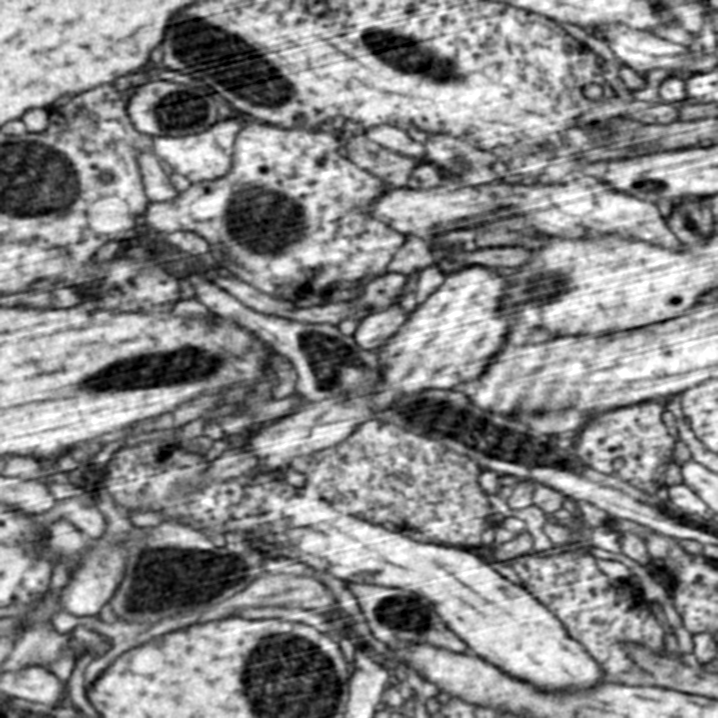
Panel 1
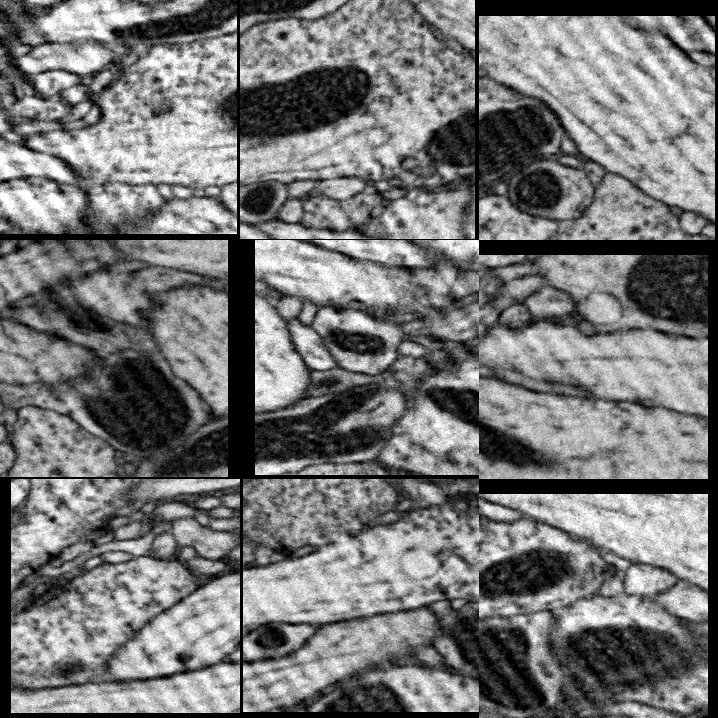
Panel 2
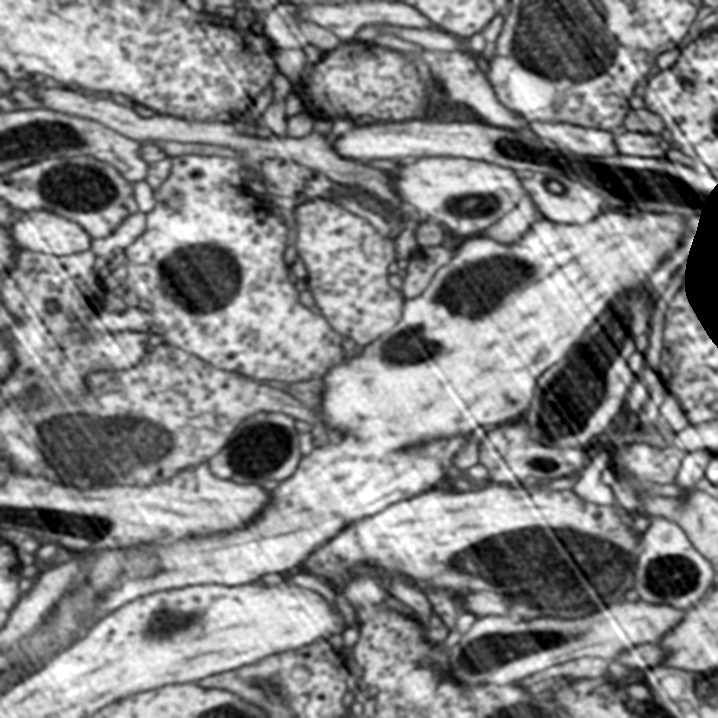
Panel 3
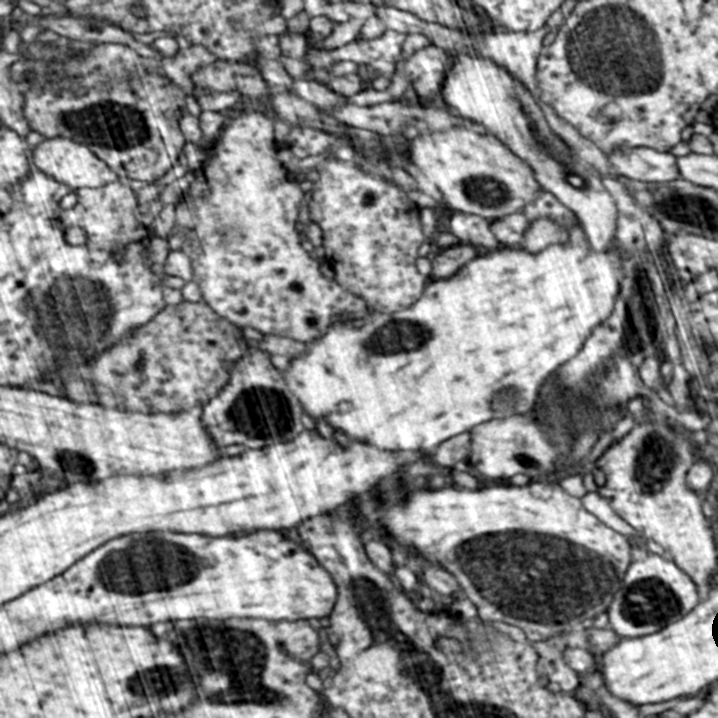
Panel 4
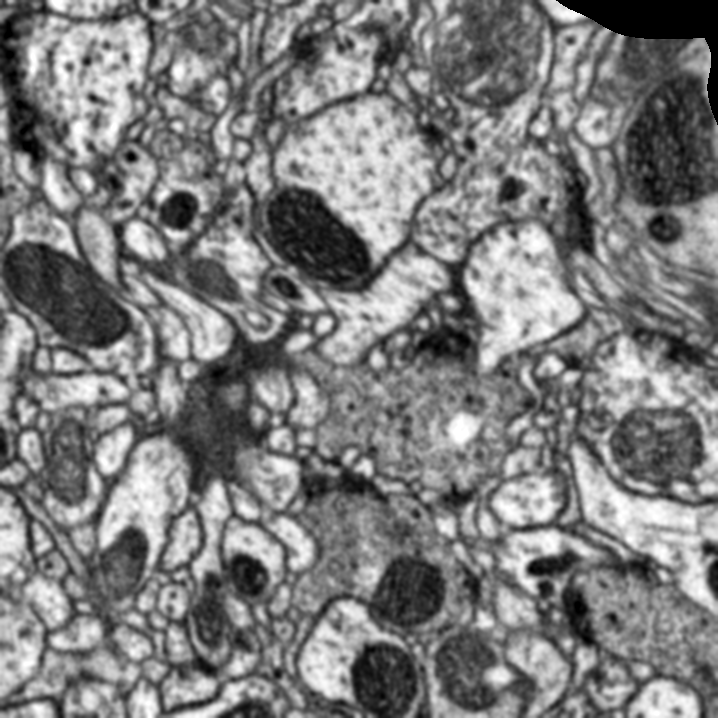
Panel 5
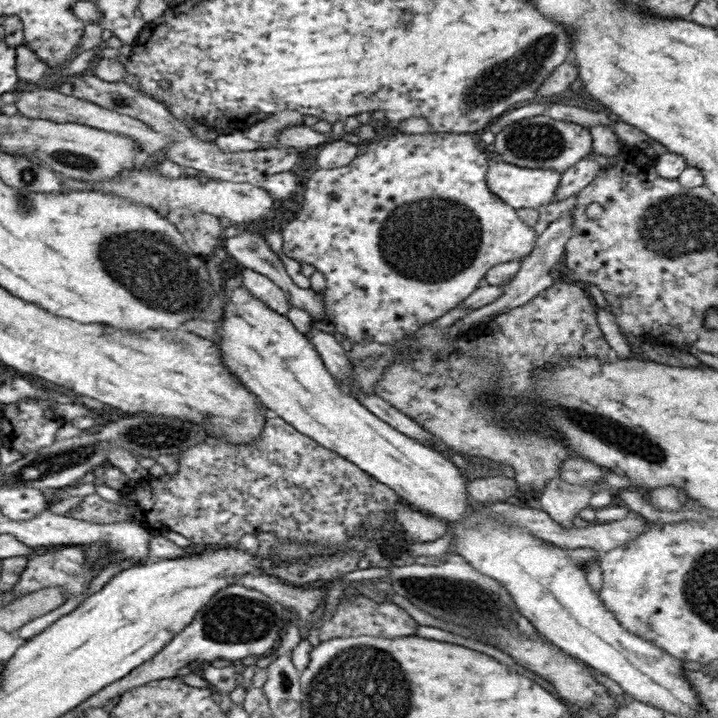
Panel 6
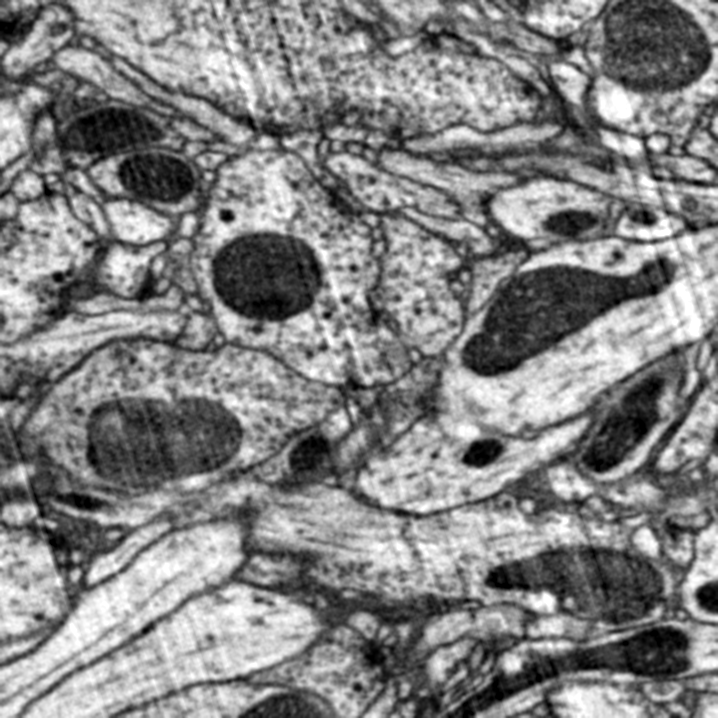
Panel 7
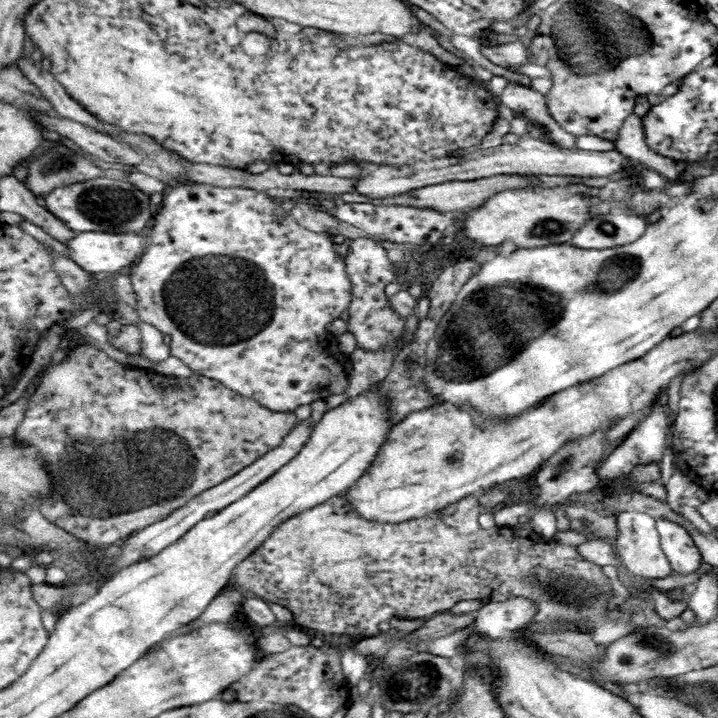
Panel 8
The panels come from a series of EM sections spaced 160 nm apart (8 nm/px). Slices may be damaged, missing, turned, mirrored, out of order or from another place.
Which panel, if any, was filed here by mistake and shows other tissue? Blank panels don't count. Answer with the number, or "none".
5

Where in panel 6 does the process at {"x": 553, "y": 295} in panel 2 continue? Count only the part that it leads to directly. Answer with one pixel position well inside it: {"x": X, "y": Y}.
{"x": 402, "y": 233}

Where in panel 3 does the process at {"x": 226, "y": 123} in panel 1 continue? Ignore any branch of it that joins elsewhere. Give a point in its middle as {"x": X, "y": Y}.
{"x": 40, "y": 231}

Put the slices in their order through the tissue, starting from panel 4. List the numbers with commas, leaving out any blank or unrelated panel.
4, 3, 7, 8, 6, 1, 2

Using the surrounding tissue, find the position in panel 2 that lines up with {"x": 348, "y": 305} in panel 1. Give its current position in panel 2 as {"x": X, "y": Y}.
{"x": 376, "y": 347}

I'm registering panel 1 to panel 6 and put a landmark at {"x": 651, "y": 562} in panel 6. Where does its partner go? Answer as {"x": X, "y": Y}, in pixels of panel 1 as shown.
{"x": 8, "y": 516}

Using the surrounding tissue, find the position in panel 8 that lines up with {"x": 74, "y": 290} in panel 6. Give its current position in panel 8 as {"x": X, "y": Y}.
{"x": 574, "y": 351}

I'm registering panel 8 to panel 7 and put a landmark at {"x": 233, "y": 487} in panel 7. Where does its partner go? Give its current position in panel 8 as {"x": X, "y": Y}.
{"x": 197, "y": 513}

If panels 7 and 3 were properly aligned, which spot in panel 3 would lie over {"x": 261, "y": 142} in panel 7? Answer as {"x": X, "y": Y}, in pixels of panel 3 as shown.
{"x": 186, "y": 145}

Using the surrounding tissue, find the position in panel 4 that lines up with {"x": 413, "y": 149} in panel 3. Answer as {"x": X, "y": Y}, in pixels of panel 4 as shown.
{"x": 457, "y": 136}

